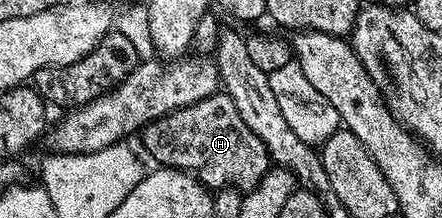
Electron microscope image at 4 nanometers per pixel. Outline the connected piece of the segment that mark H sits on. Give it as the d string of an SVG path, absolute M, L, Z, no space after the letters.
M227 93L211 95L194 105L173 111L164 119L156 119L143 128L143 135L145 149L157 159L155 162L159 166L187 171L209 189L224 189L231 185L241 192L250 192L258 181L262 181L270 166L266 145L262 145L250 125L242 121L238 105L234 105Z

